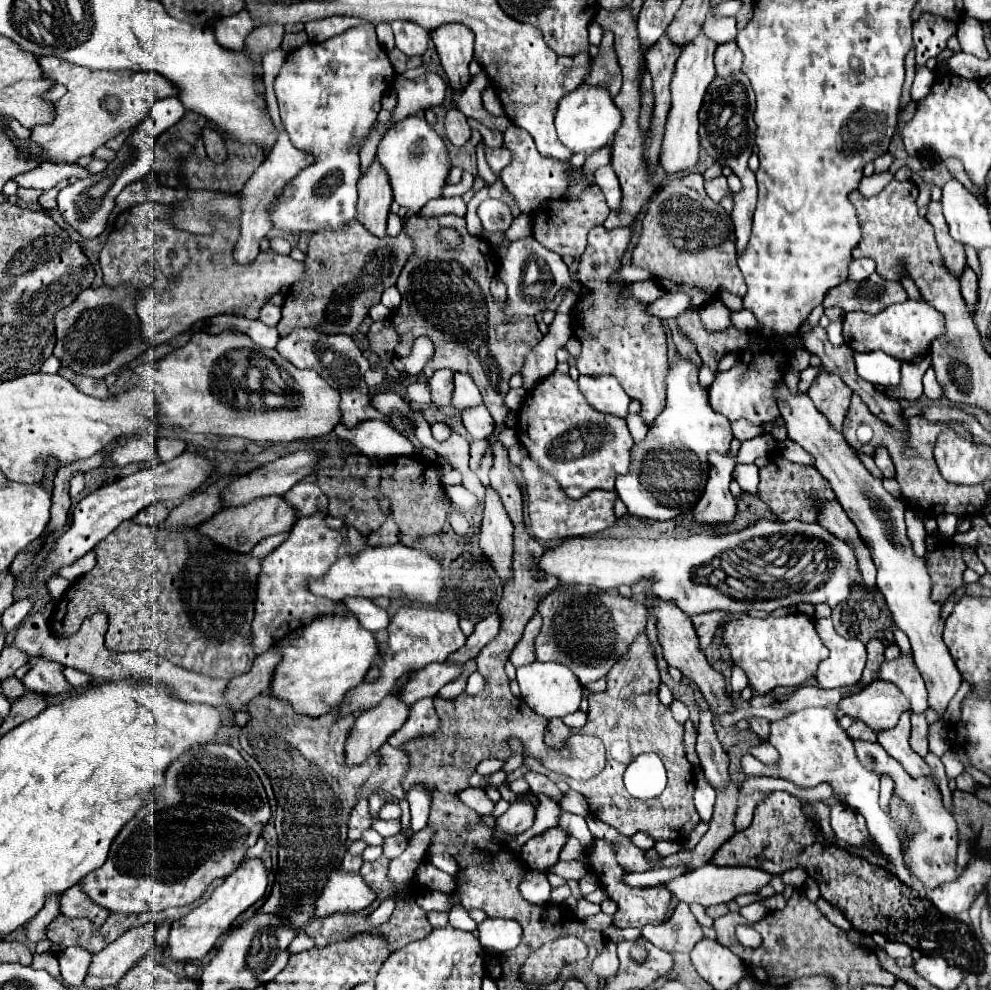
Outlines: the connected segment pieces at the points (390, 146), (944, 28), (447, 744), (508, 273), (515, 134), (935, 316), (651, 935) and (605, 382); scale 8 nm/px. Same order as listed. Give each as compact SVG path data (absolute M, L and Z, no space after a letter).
M417 116L401 120L383 136L377 150L377 160L389 176L393 200L399 206L407 208L409 214L417 214L429 200L439 198L443 194L451 170L451 158L443 138L427 124L425 118Z
M923 14L913 24L913 44L917 52L917 64L925 64L929 58L939 56L947 48L947 40L957 32L957 20L943 20L943 16Z
M497 442L493 452L495 452L495 464L491 470L491 486L499 492L501 502L515 526L515 532L513 532L515 552L513 552L513 580L505 586L505 592L499 602L499 616L503 616L503 624L501 624L495 640L491 640L475 659L477 668L483 669L483 677L487 686L483 688L483 692L475 694L475 696L469 696L463 692L455 700L443 700L443 698L435 696L433 702L435 702L435 712L441 720L441 726L433 734L425 736L425 738L417 736L401 746L403 752L407 752L407 756L411 756L407 776L401 781L404 790L409 790L410 786L416 783L435 784L435 804L433 804L433 812L427 822L427 826L431 826L431 828L435 828L435 826L443 828L445 822L449 822L457 830L465 828L465 824L471 820L471 816L467 816L467 806L457 798L457 792L469 788L469 776L475 772L479 762L483 762L485 758L505 760L509 756L509 748L507 748L509 736L517 736L525 744L525 748L533 748L535 758L547 756L547 748L543 744L543 732L545 732L547 720L543 716L531 712L531 708L527 708L527 704L523 704L523 700L519 700L511 694L509 678L505 674L505 662L509 660L509 654L513 652L515 644L519 642L525 624L537 612L537 604L549 592L553 592L553 588L557 586L557 580L553 576L541 576L539 570L535 568L537 558L547 548L543 544L539 544L533 536L529 536L525 530L523 494L515 482L513 472L509 470L507 448L501 442Z
M533 236L519 238L509 244L507 254L503 256L499 266L499 278L507 286L507 298L509 298L507 314L529 314L529 316L543 312L547 304L555 298L555 294L563 286L571 284L567 266L561 260L561 256L541 246Z
M509 126L505 130L505 142L503 146L513 154L511 164L507 164L501 172L501 180L505 184L505 188L515 196L519 208L523 210L523 214L531 214L535 208L539 208L541 204L545 204L547 200L553 198L561 198L563 192L571 186L573 178L575 178L575 170L571 168L569 162L559 162L555 158L545 158L537 152L533 138L529 136L529 132L521 130L519 126Z
M905 300L895 306L887 306L879 314L865 312L847 312L843 320L845 344L855 352L875 352L881 350L901 362L909 362L915 356L925 356L931 342L945 330L943 314L929 306L927 302Z
M679 902L671 920L659 926L643 926L643 938L651 944L659 946L661 950L675 950L675 952L691 952L691 948L703 938L701 926L697 924L695 916L691 914L689 906Z
M579 376L577 380L585 400L599 412L627 416L631 398L623 392L613 376Z

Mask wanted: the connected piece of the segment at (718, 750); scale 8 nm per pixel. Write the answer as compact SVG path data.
M699 710L699 728L697 728L697 754L701 758L701 768L709 784L719 790L729 782L729 756L725 754L721 742L717 740L713 728L713 712Z

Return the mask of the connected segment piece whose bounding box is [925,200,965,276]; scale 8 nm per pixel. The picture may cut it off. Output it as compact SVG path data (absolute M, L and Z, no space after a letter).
M929 202L929 212L925 216L931 226L935 228L935 238L937 238L937 246L943 254L943 262L945 266L953 272L953 274L961 274L963 268L965 268L965 250L959 242L955 242L949 234L949 228L947 228L947 222L943 220L943 212L941 212L941 204L939 202Z

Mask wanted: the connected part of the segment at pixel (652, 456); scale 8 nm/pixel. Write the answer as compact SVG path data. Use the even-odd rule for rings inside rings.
M679 356L677 364L669 368L667 374L667 406L665 410L657 416L655 426L651 432L645 436L643 442L635 444L631 450L631 468L625 476L617 478L615 490L619 498L625 502L629 514L639 516L639 518L651 518L651 520L671 520L687 510L691 510L697 500L703 494L707 476L709 476L709 460L707 454L709 450L717 450L719 454L729 452L729 442L733 440L731 432L731 422L717 414L707 400L707 390L703 390L697 382L697 368L683 356Z

